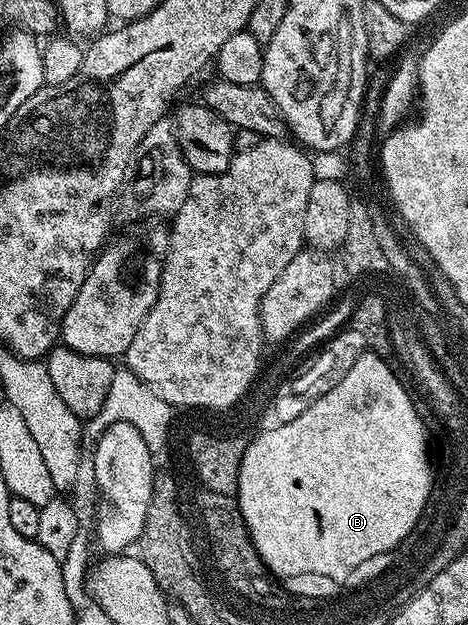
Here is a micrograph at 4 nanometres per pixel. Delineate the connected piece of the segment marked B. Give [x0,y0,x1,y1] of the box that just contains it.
[235,349,430,581]

